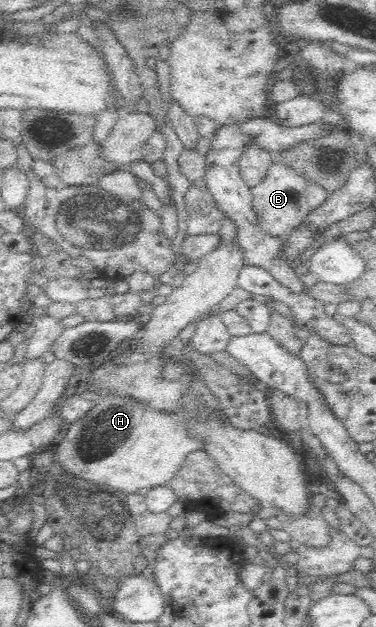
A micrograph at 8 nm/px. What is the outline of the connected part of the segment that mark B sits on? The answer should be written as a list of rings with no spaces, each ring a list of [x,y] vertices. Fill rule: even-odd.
[[[278,161],[271,162],[264,181],[251,188],[252,211],[260,221],[259,227],[264,233],[285,238],[303,224],[311,212],[304,192],[306,186],[307,181],[303,176],[295,175],[292,169]]]

